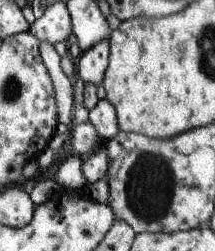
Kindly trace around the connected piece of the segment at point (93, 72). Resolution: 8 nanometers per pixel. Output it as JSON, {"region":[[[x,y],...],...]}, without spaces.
{"region":[[[98,41],[82,52],[75,73],[83,82],[100,85],[109,58],[109,41]]]}

